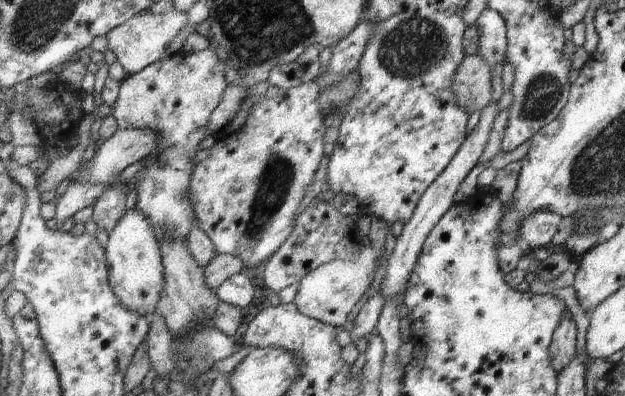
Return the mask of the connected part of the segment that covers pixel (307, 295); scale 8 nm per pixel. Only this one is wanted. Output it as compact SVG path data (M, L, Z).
M362 244L358 254L350 261L331 261L309 271L307 276L299 282L294 299L295 306L305 316L339 328L342 324L345 324L353 306L369 289L374 272L377 269L378 253L379 251L376 251L371 244L367 246Z

